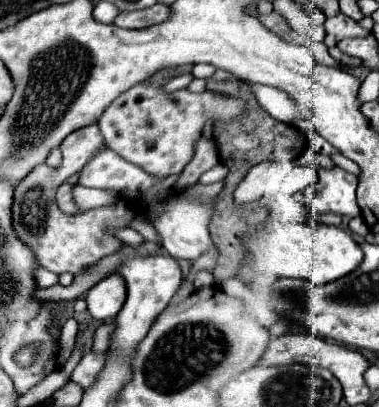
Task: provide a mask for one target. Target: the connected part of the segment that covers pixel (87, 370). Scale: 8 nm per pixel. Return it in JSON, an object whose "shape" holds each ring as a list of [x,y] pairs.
{"shape":[[[88,351],[88,353],[80,359],[80,363],[76,365],[76,369],[72,371],[74,383],[80,385],[80,387],[86,391],[90,385],[94,385],[94,381],[96,381],[96,377],[100,375],[106,359],[108,359],[108,351],[106,351],[106,353]]]}

